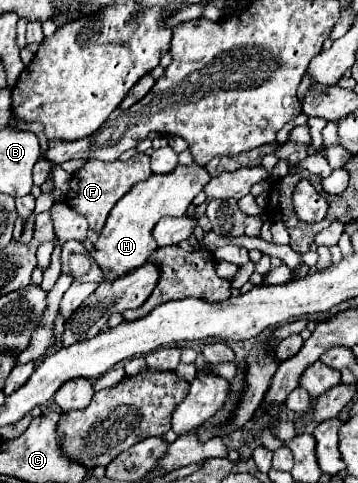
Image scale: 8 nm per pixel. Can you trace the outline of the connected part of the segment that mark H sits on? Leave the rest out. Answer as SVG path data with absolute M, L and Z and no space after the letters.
M197 163L189 167L179 165L171 175L151 175L147 181L137 183L119 203L115 203L105 221L105 227L93 243L93 251L89 251L93 261L103 271L103 281L115 281L147 263L151 253L157 249L157 243L151 235L157 221L165 215L183 215L195 195L207 185L207 181L209 173L205 171L205 167Z

